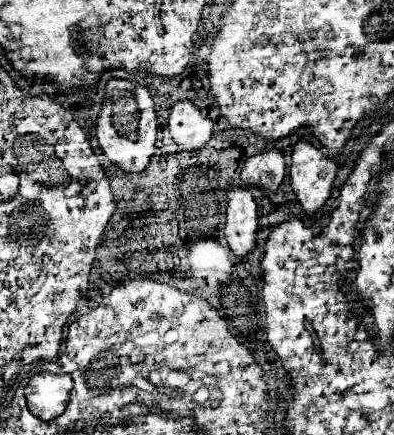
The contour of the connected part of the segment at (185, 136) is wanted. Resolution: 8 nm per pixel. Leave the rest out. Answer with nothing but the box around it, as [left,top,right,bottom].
[167,101,217,151]

